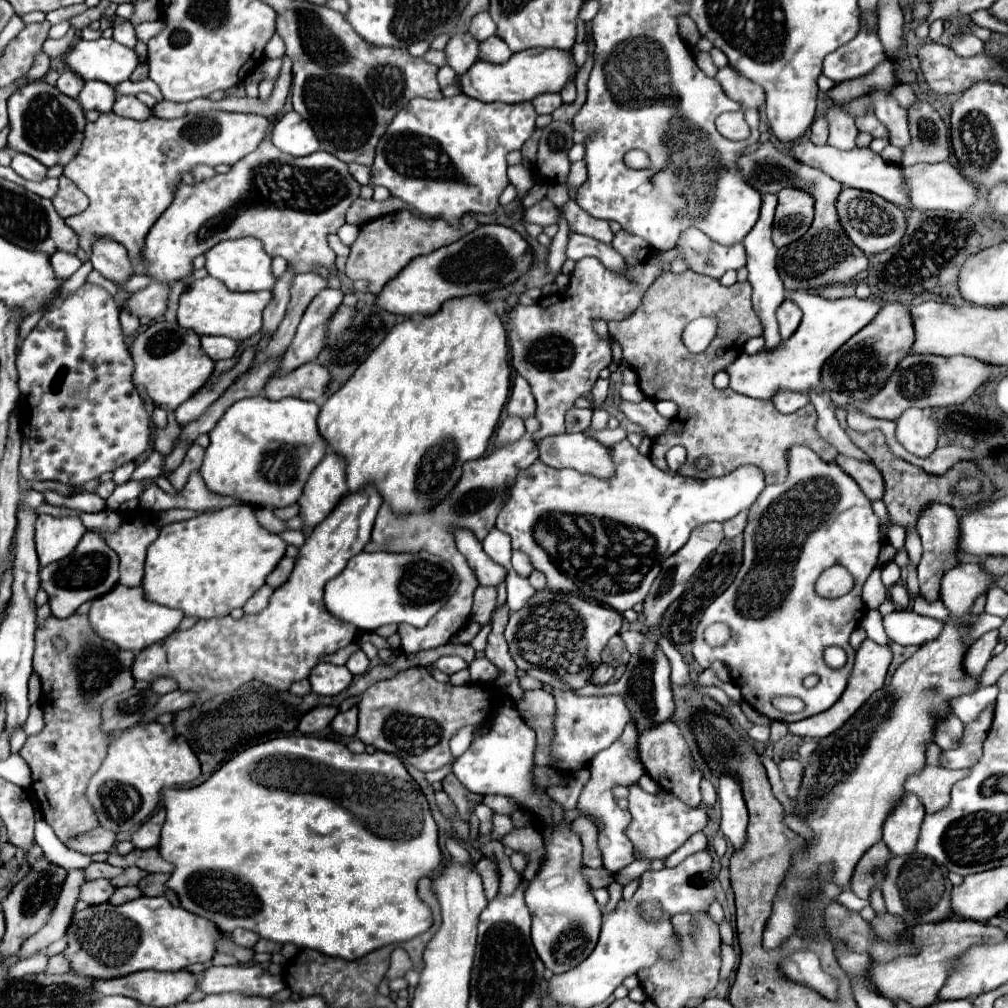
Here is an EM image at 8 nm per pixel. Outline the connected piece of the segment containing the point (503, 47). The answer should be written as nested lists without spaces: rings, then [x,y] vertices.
[[[492,35],[490,39],[486,39],[478,45],[478,59],[488,61],[488,63],[502,65],[510,59],[510,55],[512,55],[512,51],[508,49],[508,45],[498,35]]]

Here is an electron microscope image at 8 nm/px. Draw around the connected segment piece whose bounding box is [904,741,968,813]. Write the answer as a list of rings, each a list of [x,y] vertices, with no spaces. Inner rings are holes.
[[[926,743],[926,765],[918,775],[910,775],[904,783],[908,793],[918,795],[926,813],[936,813],[950,803],[950,789],[956,781],[968,775],[968,769],[944,769],[940,767],[942,749],[936,743]]]

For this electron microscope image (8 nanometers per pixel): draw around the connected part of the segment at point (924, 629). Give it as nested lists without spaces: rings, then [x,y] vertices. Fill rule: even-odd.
[[[912,609],[906,611],[894,611],[884,617],[884,629],[888,637],[900,645],[924,645],[928,641],[934,641],[942,629],[944,621],[924,617],[914,613]]]

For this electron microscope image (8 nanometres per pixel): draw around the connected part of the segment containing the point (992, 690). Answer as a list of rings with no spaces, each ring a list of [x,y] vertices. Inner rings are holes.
[[[991,685],[978,689],[972,694],[966,694],[959,697],[954,697],[948,701],[948,709],[950,713],[954,713],[962,723],[974,721],[982,709],[986,707],[986,703],[994,701],[998,696],[998,687]]]

